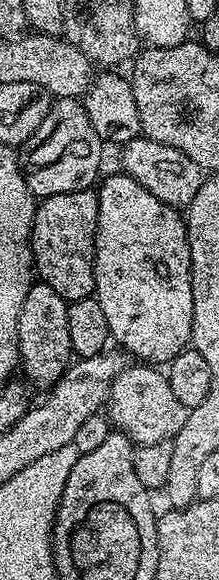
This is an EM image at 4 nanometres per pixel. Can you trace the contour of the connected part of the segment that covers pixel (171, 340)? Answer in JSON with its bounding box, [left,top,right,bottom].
[92,171,194,367]

